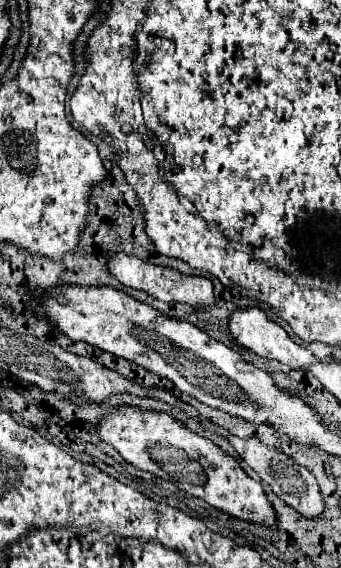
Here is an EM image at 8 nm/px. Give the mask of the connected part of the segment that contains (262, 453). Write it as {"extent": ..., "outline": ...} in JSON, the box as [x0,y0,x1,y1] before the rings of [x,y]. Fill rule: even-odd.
{"extent":[202,419,324,519],"outline":[[[204,419],[202,425],[204,425],[204,429],[226,437],[226,439],[234,445],[234,449],[238,451],[238,455],[258,473],[258,477],[262,479],[262,483],[270,485],[272,491],[274,491],[286,505],[290,505],[292,509],[296,509],[300,515],[304,515],[304,517],[308,517],[308,519],[316,519],[316,517],[320,517],[320,515],[324,513],[324,499],[322,499],[320,487],[318,487],[314,475],[312,475],[306,467],[298,465],[298,463],[296,463],[294,459],[290,459],[288,455],[266,447],[266,445],[260,443],[256,437],[246,437],[246,439],[234,437],[234,435],[230,435],[230,433],[226,433],[224,429],[214,427],[214,423],[210,423],[208,419]]]}

